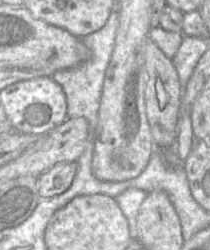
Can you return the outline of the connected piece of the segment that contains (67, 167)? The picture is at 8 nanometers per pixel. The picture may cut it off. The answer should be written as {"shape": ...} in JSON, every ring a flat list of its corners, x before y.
{"shape":[[77,161,60,162,38,177,38,194,50,198,64,193,71,186,77,172]]}

